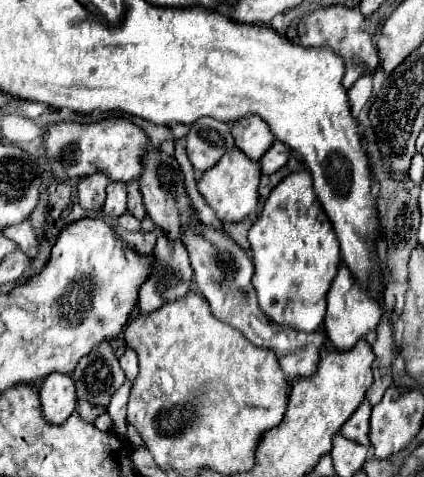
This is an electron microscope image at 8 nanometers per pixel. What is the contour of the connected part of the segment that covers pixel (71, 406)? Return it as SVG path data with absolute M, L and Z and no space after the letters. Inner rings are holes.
M59 372L49 374L39 388L39 400L43 418L55 426L63 424L77 406L73 380Z

